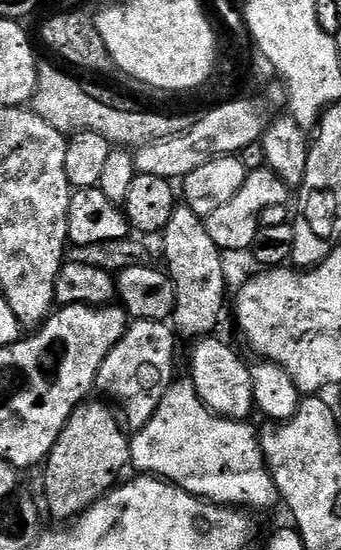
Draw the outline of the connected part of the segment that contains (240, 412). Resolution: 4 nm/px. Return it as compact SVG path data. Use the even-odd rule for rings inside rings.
M219 336L200 338L194 343L191 350L191 374L189 381L194 384L197 396L215 414L223 418L250 419L256 413L255 393L253 392L253 380L251 379L251 366L243 363L243 358L231 346L226 346Z

